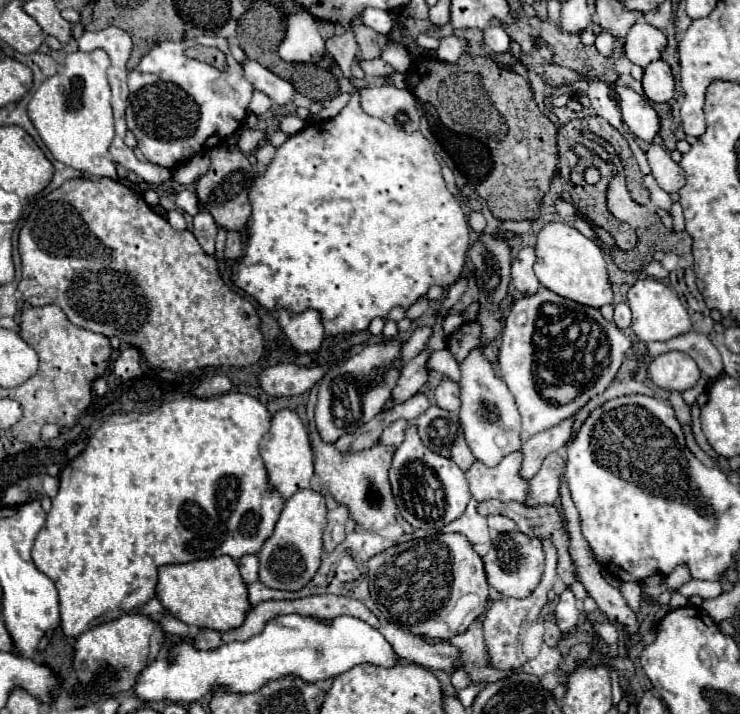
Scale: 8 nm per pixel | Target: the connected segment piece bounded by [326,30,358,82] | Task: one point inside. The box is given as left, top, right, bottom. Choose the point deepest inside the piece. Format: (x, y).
(343, 47)

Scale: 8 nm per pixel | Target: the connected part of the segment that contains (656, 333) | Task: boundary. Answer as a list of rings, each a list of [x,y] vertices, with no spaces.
[[[650,278],[638,280],[628,290],[628,306],[632,310],[632,330],[642,342],[656,342],[656,340],[666,342],[670,338],[676,338],[692,330],[692,322],[686,308],[682,306],[676,292],[668,288],[664,282],[650,280]]]

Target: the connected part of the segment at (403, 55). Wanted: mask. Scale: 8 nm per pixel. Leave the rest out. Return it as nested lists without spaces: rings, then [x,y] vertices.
[[[396,42],[388,44],[388,46],[384,48],[384,52],[382,52],[380,58],[384,58],[388,64],[392,64],[392,66],[394,66],[396,70],[400,70],[400,72],[404,72],[404,70],[410,68],[408,50],[406,50],[404,44],[396,44]]]

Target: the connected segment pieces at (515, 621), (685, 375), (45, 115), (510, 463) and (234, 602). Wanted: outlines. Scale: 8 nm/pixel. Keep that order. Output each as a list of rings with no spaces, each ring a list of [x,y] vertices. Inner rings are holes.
[[[544,542],[544,552],[546,552],[546,570],[544,576],[538,584],[538,588],[526,596],[526,598],[500,598],[498,602],[492,602],[482,616],[482,626],[484,626],[484,642],[486,642],[486,664],[496,668],[496,670],[518,670],[526,664],[526,656],[522,654],[522,638],[528,632],[530,624],[538,620],[546,600],[548,600],[548,590],[552,588],[556,580],[556,548],[550,542]]]
[[[684,352],[660,354],[652,358],[646,368],[650,380],[664,390],[682,392],[686,388],[692,388],[700,378],[700,370],[696,362]]]
[[[104,50],[94,52],[72,52],[66,56],[64,72],[56,74],[42,82],[42,86],[34,92],[28,104],[28,116],[36,126],[42,142],[48,146],[52,156],[72,166],[80,172],[88,172],[90,176],[106,176],[116,180],[116,164],[108,154],[108,146],[114,138],[114,122],[112,122],[112,108],[110,108],[110,86],[106,78],[108,70],[108,54]],[[72,86],[80,90],[86,98],[80,98],[80,106],[72,112],[68,104],[68,94],[72,94]]]
[[[520,452],[506,456],[498,466],[490,468],[482,462],[474,462],[470,470],[466,470],[466,480],[470,484],[470,492],[476,500],[514,500],[524,502],[528,482],[518,476],[520,470]]]
[[[230,556],[162,566],[158,570],[156,598],[180,622],[216,632],[228,632],[242,626],[246,612],[250,610],[248,588],[238,572],[238,564]]]

